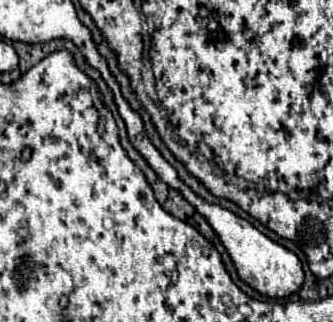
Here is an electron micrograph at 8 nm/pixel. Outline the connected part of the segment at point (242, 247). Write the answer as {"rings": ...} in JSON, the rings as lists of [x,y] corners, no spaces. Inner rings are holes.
{"rings":[[[148,161],[150,167],[158,173],[158,177],[168,183],[170,187],[174,187],[176,191],[180,191],[184,195],[184,199],[188,203],[194,205],[194,209],[206,217],[206,221],[212,225],[212,229],[218,233],[222,245],[226,247],[226,251],[230,253],[236,269],[238,269],[238,275],[250,285],[254,287],[258,293],[266,295],[266,297],[272,297],[272,299],[280,299],[280,297],[288,297],[292,293],[296,293],[302,283],[304,283],[304,269],[302,269],[302,261],[298,259],[296,253],[288,251],[286,247],[282,247],[280,243],[272,241],[270,237],[266,237],[264,233],[260,233],[250,221],[234,215],[232,211],[220,207],[220,205],[214,205],[214,203],[208,203],[206,199],[198,197],[188,185],[184,185],[180,179],[178,179],[178,173],[176,169],[168,163],[168,161]]]}

